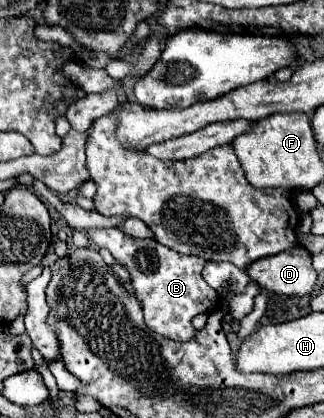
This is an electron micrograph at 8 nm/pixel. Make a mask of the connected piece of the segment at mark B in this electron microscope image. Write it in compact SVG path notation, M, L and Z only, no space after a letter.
M117 227L87 229L85 233L97 247L105 247L115 257L115 261L131 273L135 295L145 311L145 323L155 333L173 341L189 341L195 333L191 319L199 313L213 313L219 309L217 293L213 293L213 289L201 277L205 259L195 255L181 255L153 239L127 237Z

